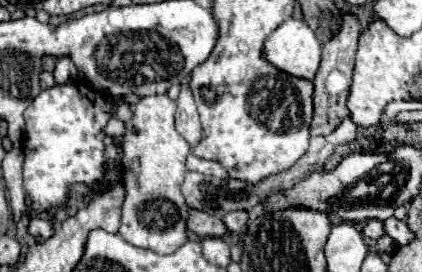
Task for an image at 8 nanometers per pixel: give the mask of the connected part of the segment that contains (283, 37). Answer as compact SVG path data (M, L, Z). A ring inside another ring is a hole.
M286 20L264 42L264 58L278 70L312 80L320 64L320 42L304 20Z

